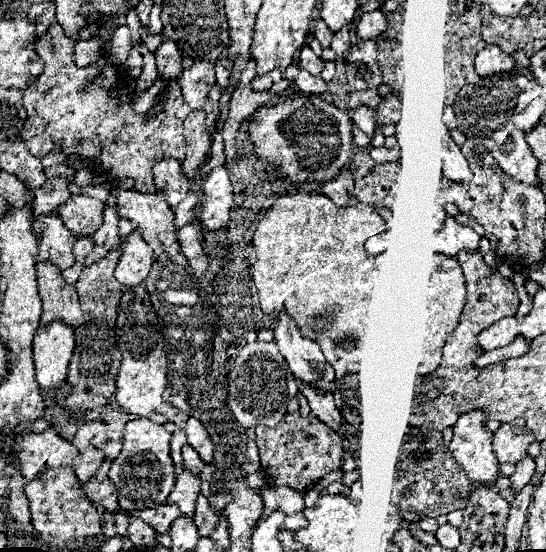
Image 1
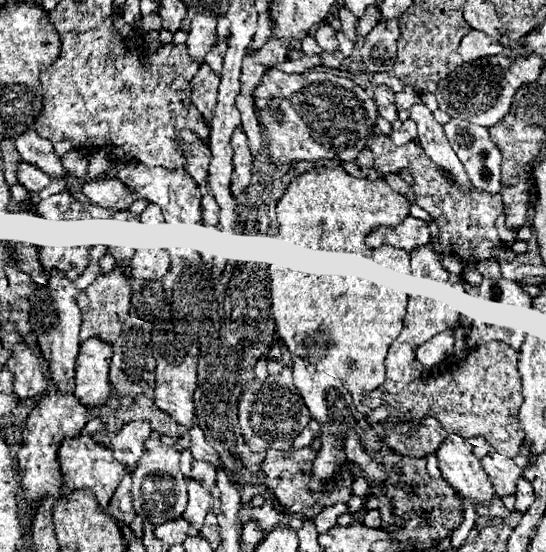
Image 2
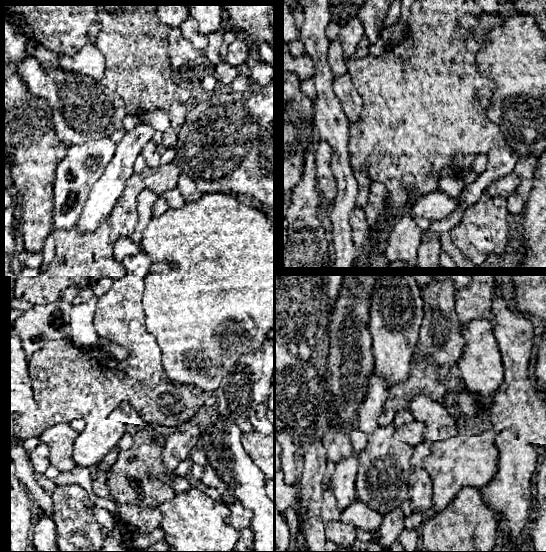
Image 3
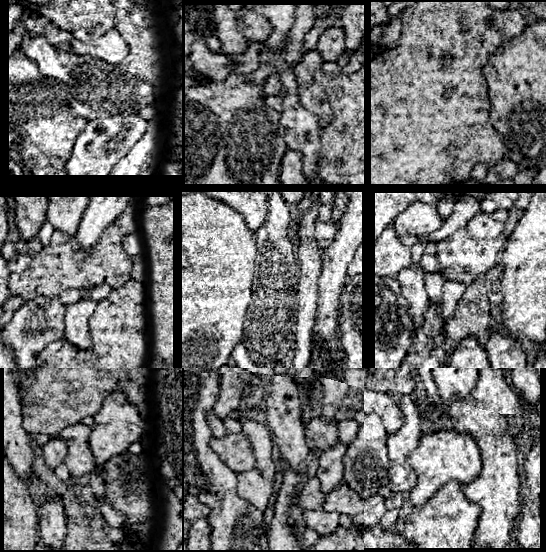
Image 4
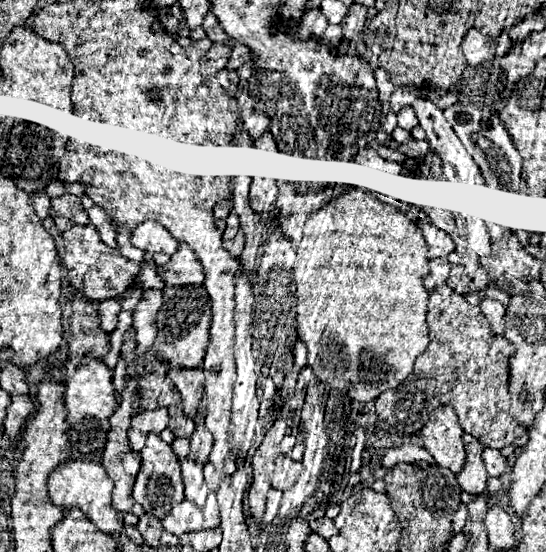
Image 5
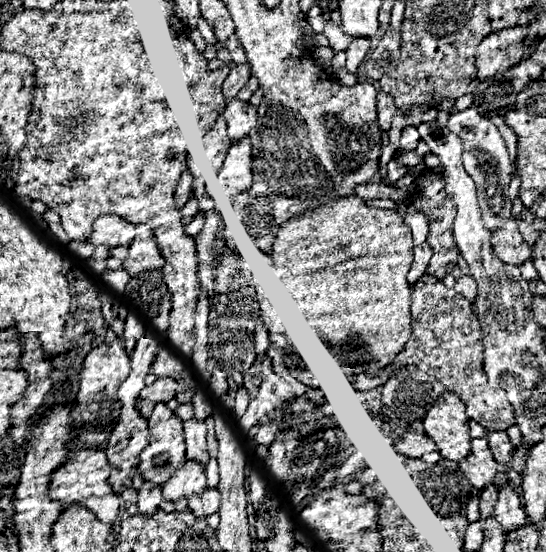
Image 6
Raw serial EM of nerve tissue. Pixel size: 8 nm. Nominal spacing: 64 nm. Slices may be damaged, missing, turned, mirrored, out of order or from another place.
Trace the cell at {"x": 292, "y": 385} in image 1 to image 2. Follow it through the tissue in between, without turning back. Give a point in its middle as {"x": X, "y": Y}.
{"x": 271, "y": 414}

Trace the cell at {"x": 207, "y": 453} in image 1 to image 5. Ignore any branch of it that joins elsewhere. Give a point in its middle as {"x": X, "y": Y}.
{"x": 190, "y": 383}

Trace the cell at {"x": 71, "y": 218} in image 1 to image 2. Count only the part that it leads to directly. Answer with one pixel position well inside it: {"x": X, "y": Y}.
{"x": 110, "y": 194}

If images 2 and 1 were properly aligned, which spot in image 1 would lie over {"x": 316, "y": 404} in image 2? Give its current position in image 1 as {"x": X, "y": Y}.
{"x": 300, "y": 375}

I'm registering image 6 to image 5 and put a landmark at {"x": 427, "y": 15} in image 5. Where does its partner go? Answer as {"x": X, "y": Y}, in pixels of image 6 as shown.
{"x": 434, "y": 32}

